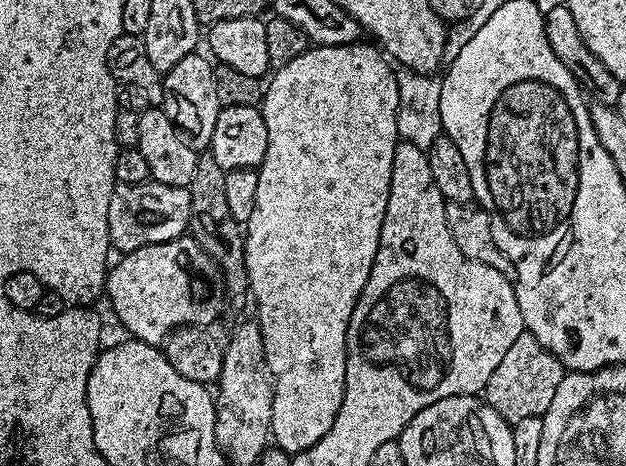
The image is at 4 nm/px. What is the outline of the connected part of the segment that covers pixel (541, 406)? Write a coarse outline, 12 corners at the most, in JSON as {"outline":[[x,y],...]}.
{"outline":[[522,332],[484,400],[507,423],[543,417],[564,370]]}

